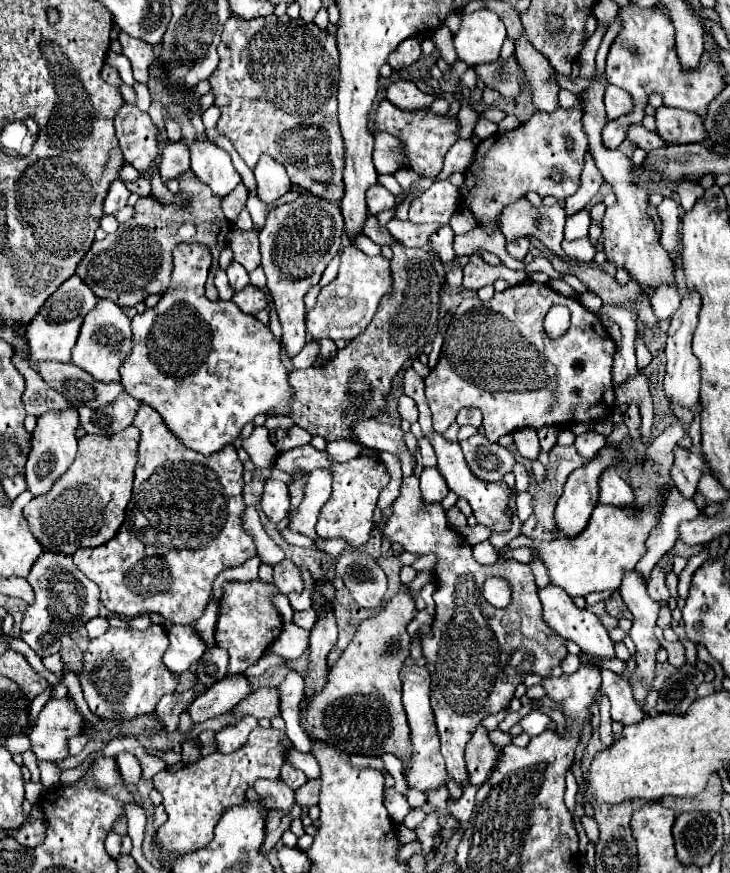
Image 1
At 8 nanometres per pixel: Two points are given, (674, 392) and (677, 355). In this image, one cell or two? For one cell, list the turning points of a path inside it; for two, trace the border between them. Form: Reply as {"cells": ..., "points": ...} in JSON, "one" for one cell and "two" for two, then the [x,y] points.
{"cells":"one","points":[[679,367]]}

